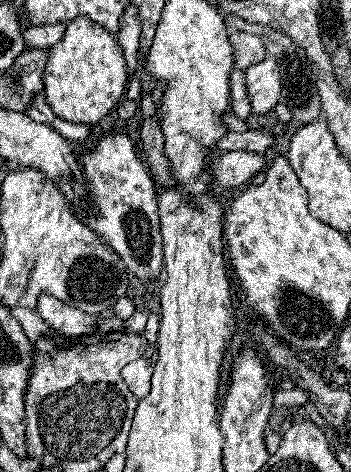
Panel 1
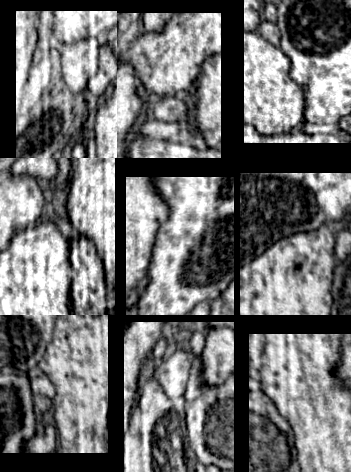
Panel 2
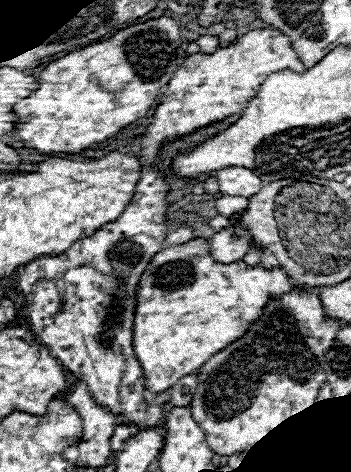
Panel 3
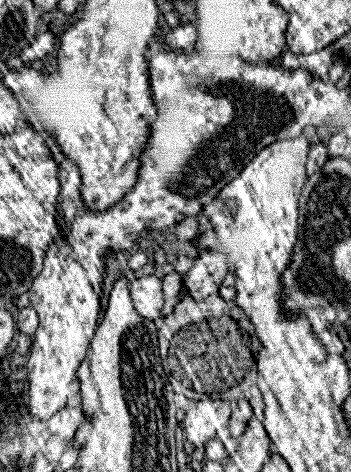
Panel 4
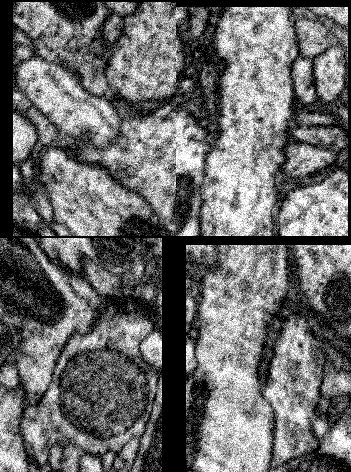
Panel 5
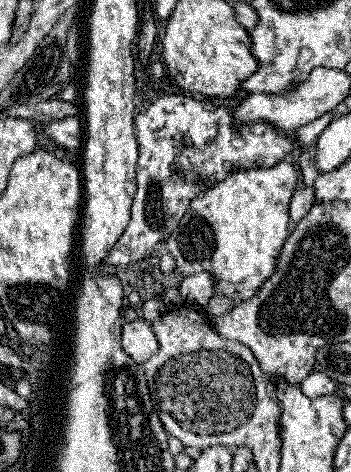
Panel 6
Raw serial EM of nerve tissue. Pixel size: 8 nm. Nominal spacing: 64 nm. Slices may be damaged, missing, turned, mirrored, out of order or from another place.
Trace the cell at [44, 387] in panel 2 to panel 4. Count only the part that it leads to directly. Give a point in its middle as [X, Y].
[29, 322]

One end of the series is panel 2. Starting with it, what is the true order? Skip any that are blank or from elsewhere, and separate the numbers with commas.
2, 4, 3, 6, 5, 1

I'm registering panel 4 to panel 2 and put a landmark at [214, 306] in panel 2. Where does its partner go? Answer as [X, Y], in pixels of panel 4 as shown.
[203, 224]

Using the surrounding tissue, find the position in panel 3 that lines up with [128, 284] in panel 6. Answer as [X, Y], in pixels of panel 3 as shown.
[182, 196]

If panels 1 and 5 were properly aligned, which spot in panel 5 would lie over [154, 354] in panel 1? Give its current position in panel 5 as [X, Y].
[193, 334]

